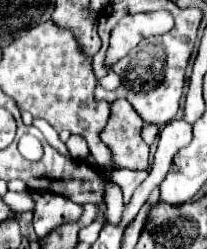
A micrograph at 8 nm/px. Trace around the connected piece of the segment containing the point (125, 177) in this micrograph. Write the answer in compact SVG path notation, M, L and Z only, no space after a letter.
M118 169L112 173L112 179L116 185L120 185L122 193L124 193L124 203L128 203L130 195L134 193L134 189L146 179L146 171L130 171L130 169Z

